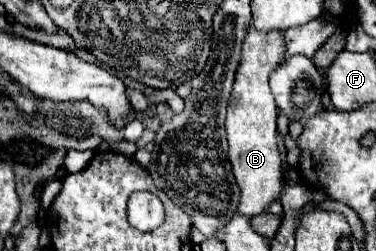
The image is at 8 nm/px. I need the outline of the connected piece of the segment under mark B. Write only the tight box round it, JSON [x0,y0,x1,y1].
[228,25,284,217]

